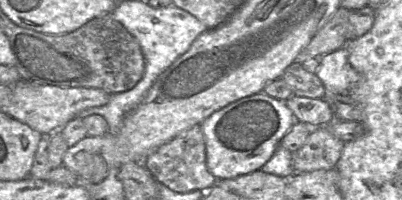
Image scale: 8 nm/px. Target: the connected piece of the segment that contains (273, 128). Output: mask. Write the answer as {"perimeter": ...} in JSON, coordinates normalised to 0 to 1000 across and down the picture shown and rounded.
{"perimeter":[[[654,455],[535,555],[498,620],[510,700],[517,855],[542,905],[644,850],[677,785],[734,610],[711,500],[674,485]]]}

